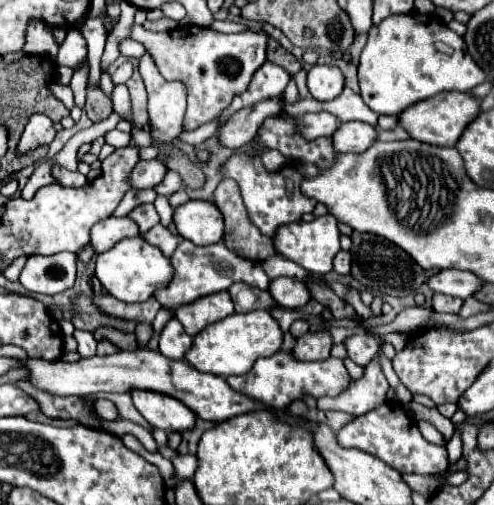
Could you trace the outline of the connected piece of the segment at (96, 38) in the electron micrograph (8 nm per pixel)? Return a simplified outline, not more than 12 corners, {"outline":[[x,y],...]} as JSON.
{"outline":[[101,16],[87,18],[81,32],[91,66],[87,88],[99,86],[99,62],[107,30]]}

